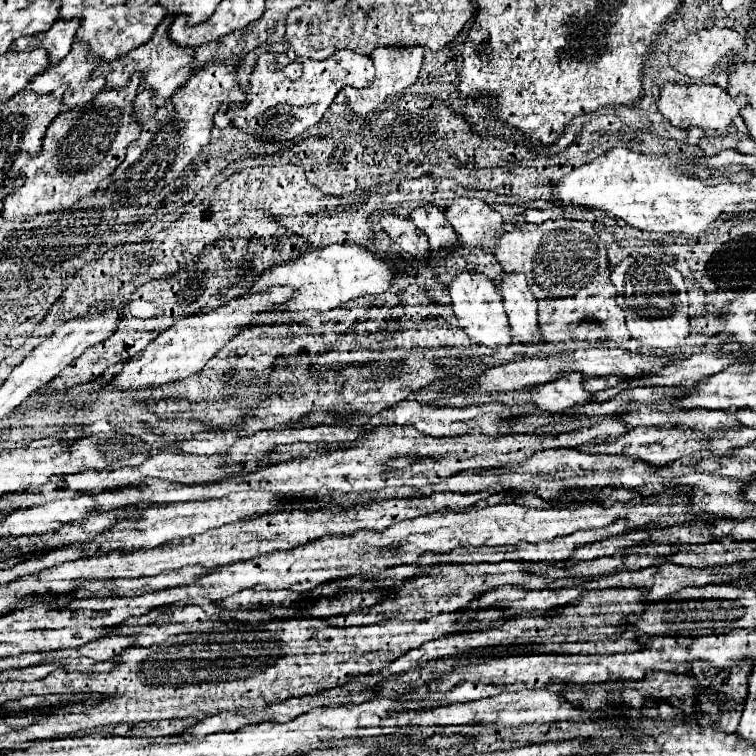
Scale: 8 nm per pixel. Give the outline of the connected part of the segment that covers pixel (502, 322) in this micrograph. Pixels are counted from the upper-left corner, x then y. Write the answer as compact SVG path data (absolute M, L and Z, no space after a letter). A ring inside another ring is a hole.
M476 271L458 273L450 283L450 297L452 297L452 309L460 329L464 329L466 335L476 345L486 345L492 349L502 349L510 345L512 337L510 337L508 317L502 307L502 295L498 287L484 273L476 273Z

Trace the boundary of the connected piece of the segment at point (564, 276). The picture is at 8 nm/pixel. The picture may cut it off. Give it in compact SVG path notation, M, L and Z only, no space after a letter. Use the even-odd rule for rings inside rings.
M560 219L560 221L544 221L540 225L532 225L532 223L518 225L512 231L506 231L498 239L494 255L504 271L526 275L530 291L534 293L534 297L538 301L538 321L542 327L548 327L548 329L544 329L546 341L550 341L554 345L562 345L560 335L568 335L568 331L572 327L576 327L580 321L588 319L588 321L598 323L602 329L606 329L610 333L608 341L600 341L596 345L626 347L630 335L628 335L628 329L624 323L624 311L616 303L616 289L614 289L612 281L608 279L610 277L610 263L606 257L606 247L604 247L602 239L594 233L594 227L590 223ZM556 291L574 291L574 297L556 297Z

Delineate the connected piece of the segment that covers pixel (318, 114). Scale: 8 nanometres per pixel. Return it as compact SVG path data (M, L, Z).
M338 51L332 57L324 59L324 61L312 61L308 57L300 57L302 63L302 75L296 81L288 81L286 87L290 87L290 107L298 107L304 105L304 101L308 103L306 107L316 107L314 115L310 113L310 119L322 119L324 109L330 107L332 99L338 95L338 91L346 85L352 87L366 87L370 85L370 81L374 79L374 63L368 55L360 55L354 51Z

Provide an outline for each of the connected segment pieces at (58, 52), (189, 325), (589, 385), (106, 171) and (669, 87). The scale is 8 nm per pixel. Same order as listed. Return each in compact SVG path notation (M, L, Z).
M60 19L52 25L52 29L48 29L46 33L28 37L28 47L36 49L36 47L44 47L50 55L52 65L60 63L68 53L70 53L70 45L74 41L74 35L80 27L80 19Z
M278 285L278 287L266 289L264 293L250 293L246 297L234 299L208 313L182 317L182 319L178 319L178 323L174 327L160 333L144 349L144 355L140 359L126 361L124 371L118 377L114 377L114 385L124 391L130 391L130 389L142 389L142 387L150 387L150 385L164 385L170 381L186 379L186 377L198 373L206 365L206 361L212 359L240 331L244 331L246 327L252 327L256 323L258 313L272 311L272 309L288 303L290 297L292 297L292 289L286 285L284 287Z
M594 377L590 379L584 379L583 386L590 393L594 394L596 391L602 391L602 389L610 389L610 387L616 387L616 383L620 383L622 379L620 377Z
M134 73L126 87L102 89L84 107L74 107L60 113L46 131L42 151L36 157L20 153L14 161L10 179L22 175L24 185L4 199L2 215L6 215L6 219L16 219L64 211L82 197L92 195L98 185L124 161L126 147L140 137L140 125L134 119L132 105L138 95L138 87L140 75Z
M678 83L662 85L658 109L676 127L700 127L700 129L724 129L740 113L734 99L718 85L678 85Z

